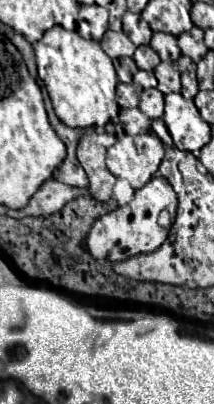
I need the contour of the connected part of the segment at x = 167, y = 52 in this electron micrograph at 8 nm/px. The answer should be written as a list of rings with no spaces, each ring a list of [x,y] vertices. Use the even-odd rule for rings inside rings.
[[[155,32],[151,38],[151,48],[159,54],[163,62],[175,62],[181,56],[181,50],[177,46],[177,38],[173,34]]]

